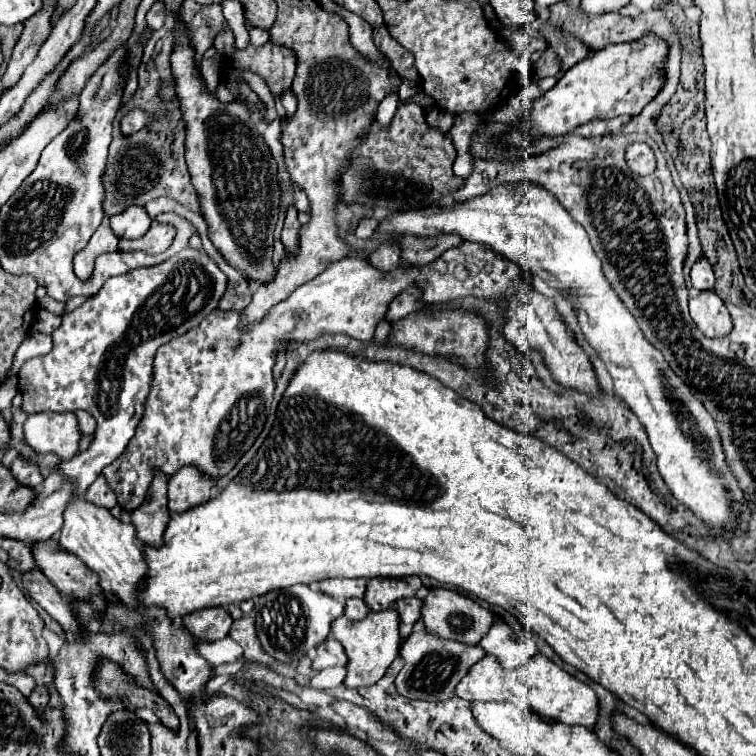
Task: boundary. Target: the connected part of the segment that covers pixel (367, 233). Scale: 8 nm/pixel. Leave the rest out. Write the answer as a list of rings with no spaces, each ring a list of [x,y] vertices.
[[[363,218],[355,230],[355,236],[361,238],[361,240],[371,240],[373,236],[374,229],[377,226],[377,221],[372,218]]]

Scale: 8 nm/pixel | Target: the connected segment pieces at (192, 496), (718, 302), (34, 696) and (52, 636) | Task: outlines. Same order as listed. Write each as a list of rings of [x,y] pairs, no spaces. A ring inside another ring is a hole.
[[[193,466],[179,470],[169,478],[169,512],[187,512],[199,504],[205,504],[211,500],[209,490],[213,482],[209,478],[201,478]]]
[[[707,290],[695,298],[689,298],[689,312],[697,328],[707,338],[723,338],[733,330],[731,316],[723,304],[723,300],[713,292]]]
[[[37,686],[37,688],[31,692],[31,696],[29,696],[27,700],[29,700],[31,706],[35,706],[37,710],[41,710],[41,706],[45,706],[47,700],[49,700],[49,692],[47,692],[45,686]]]
[[[46,625],[44,626],[44,629],[43,629],[43,636],[47,640],[47,644],[49,646],[49,659],[52,659],[55,656],[57,656],[64,641],[54,632],[49,630],[45,631],[46,630],[45,627]],[[52,649],[54,651],[51,651]]]

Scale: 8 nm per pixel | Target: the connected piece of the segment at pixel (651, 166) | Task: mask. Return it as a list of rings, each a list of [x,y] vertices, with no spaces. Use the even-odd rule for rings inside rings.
[[[637,142],[637,144],[627,146],[625,162],[633,172],[637,172],[641,176],[655,172],[655,154],[645,142]]]

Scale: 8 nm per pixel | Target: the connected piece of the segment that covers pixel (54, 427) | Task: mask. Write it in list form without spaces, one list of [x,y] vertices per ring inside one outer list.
[[[73,412],[65,414],[31,414],[25,420],[25,442],[39,454],[55,454],[61,460],[71,460],[79,452],[81,430]]]

